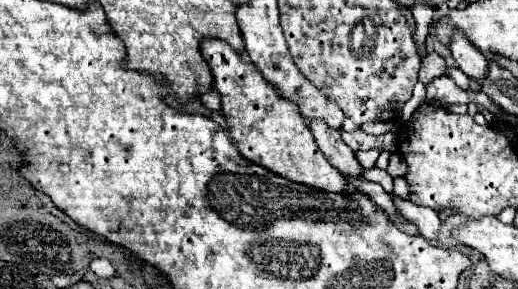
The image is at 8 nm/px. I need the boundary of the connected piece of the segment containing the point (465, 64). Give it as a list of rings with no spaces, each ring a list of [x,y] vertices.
[[[456,33],[450,43],[450,51],[456,59],[456,65],[474,81],[482,81],[488,73],[488,59],[474,49],[462,33]]]

